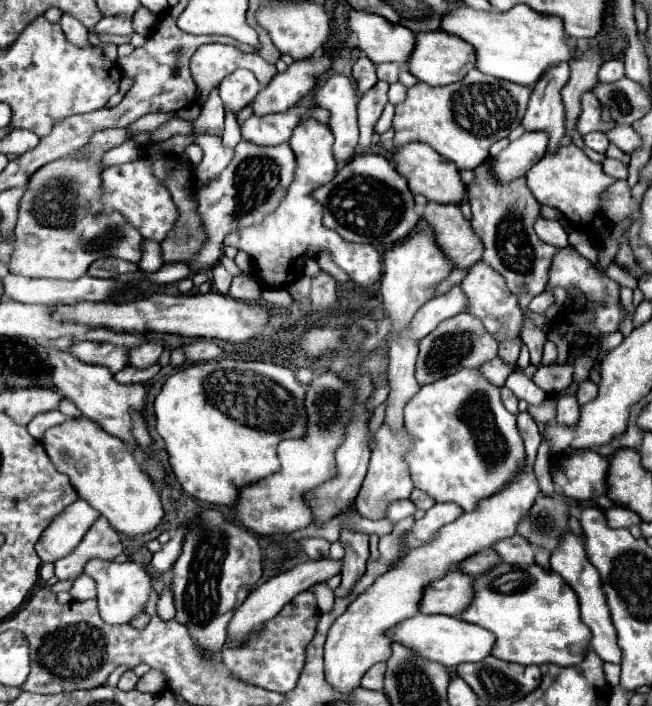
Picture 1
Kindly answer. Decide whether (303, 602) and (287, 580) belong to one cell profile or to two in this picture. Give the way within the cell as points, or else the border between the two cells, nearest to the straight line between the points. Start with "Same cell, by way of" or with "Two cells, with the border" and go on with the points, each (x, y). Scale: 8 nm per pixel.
Two cells, with the border (235, 643), (241, 643), (251, 634), (258, 632), (266, 621), (275, 617), (282, 610), (282, 607), (294, 599), (298, 593), (311, 589)

